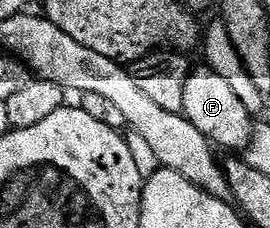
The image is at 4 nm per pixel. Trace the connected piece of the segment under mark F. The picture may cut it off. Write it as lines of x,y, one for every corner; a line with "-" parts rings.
208,68
192,69
183,81
183,114
216,147
231,150
227,152
242,152
246,150
253,129
253,115
246,110
240,97
233,92
233,87

